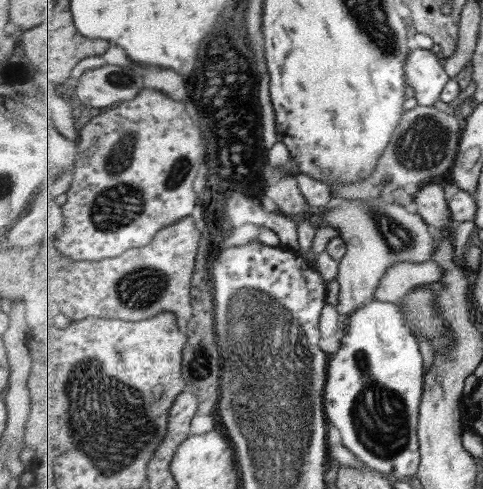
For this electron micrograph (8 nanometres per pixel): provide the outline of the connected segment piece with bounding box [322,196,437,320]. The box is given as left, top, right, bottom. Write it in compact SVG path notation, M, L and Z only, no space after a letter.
M379 196L379 198L361 198L361 200L349 200L349 198L341 201L336 208L331 208L325 212L322 219L326 226L337 228L340 231L339 237L348 243L348 252L338 262L337 282L340 284L340 292L338 294L338 311L345 320L349 320L359 308L365 304L375 301L377 288L380 287L381 280L390 270L393 264L407 262L427 262L433 259L433 254L437 248L437 235L434 235L429 224L421 216L421 213L415 212L413 208L402 206L390 198Z

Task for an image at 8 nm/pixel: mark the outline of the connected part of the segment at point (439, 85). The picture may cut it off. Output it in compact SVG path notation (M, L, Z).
M416 47L408 56L405 72L417 104L430 107L441 100L441 92L451 79L445 71L444 62L435 53Z

